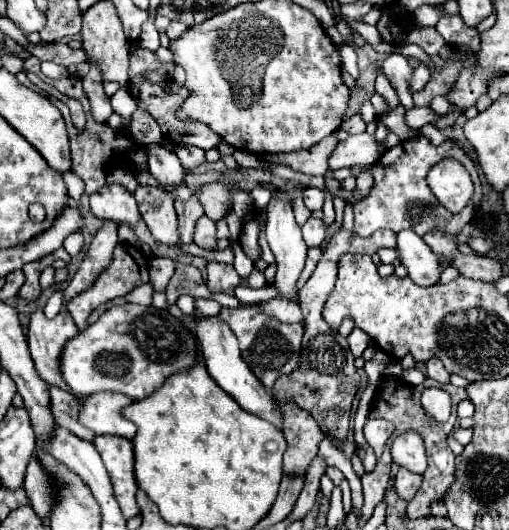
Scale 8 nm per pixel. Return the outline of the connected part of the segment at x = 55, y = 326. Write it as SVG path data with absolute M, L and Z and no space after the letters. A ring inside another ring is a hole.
M61 306L59 314L53 320L43 314L43 308L37 308L29 316L27 344L35 362L35 370L45 382L65 390L69 388L65 382L61 382L61 374L57 374L57 354L61 354L65 338L71 338L73 334L77 334L77 326L65 306Z

